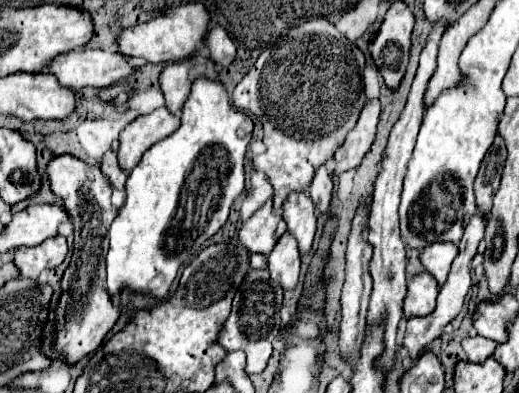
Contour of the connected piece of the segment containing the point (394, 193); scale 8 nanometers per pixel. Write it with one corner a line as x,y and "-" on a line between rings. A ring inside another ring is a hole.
436,22
428,34
428,40
420,52
420,66
416,72
416,78
412,82
410,94
408,94
408,102
398,118
398,122
394,124
390,138
388,138
388,146
382,154
382,170
374,182
374,194
372,194
372,210
370,210
370,220
368,220
368,242
372,246
372,260
370,260
370,276
374,280
374,290
370,296
370,308
368,308
368,322
378,322
378,318
386,316
386,332
384,332
384,354
382,358
378,358
378,366
388,372
392,362
394,362
394,354
396,354
396,328
398,322
402,318
402,298
406,296
406,276
404,276
404,242
400,240
400,230
398,230
398,206
400,206
400,194
402,194
402,180
406,174
406,166
408,160
412,156
414,144
416,144
416,136
422,124
422,118
426,114
426,106
424,106
424,92
428,86
428,80
432,78
434,70
436,70
436,54
438,54
438,44
442,34
446,32
448,22

